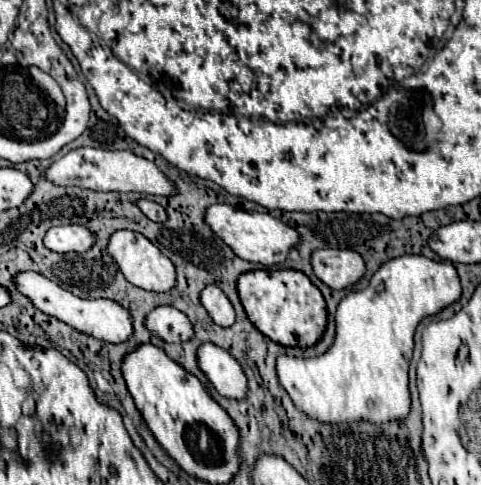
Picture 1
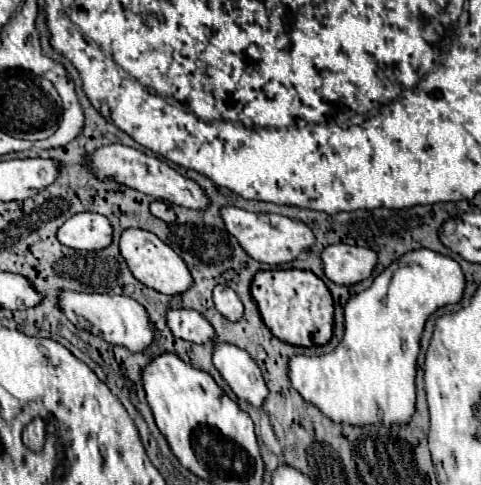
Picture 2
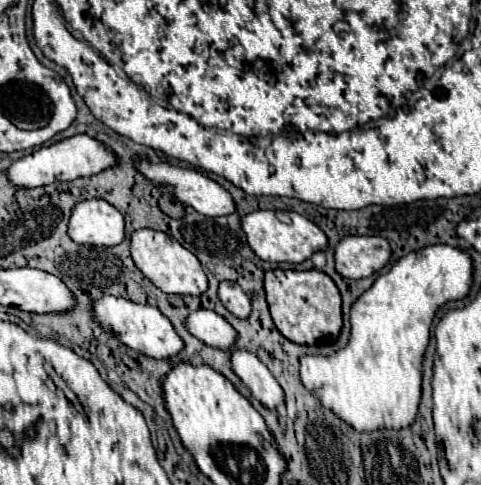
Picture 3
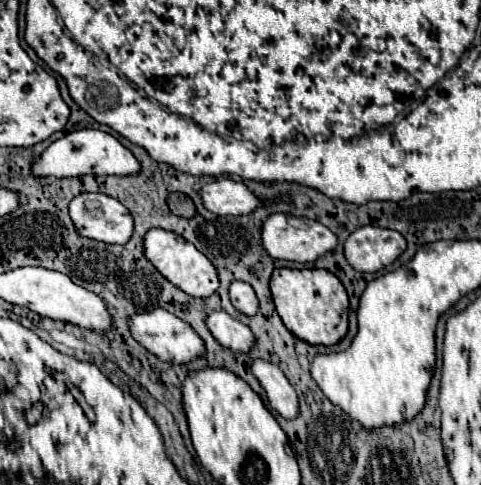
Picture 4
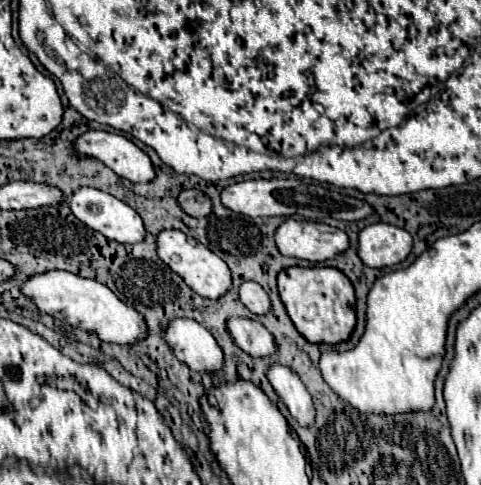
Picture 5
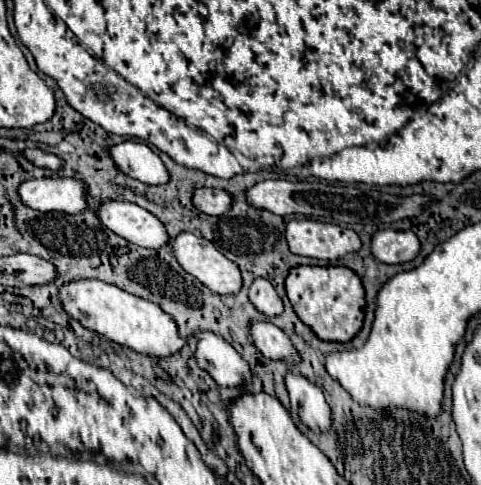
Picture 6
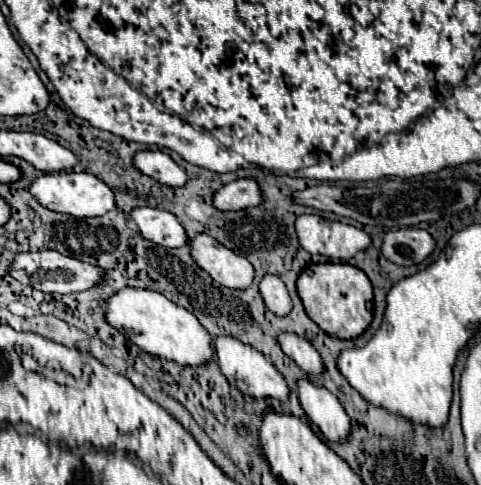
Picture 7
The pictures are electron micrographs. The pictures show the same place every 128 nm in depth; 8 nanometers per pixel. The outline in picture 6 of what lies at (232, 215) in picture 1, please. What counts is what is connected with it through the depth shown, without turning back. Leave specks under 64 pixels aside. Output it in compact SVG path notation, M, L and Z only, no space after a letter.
M308 218L288 222L286 242L292 254L318 260L338 260L360 248L360 238L354 230Z

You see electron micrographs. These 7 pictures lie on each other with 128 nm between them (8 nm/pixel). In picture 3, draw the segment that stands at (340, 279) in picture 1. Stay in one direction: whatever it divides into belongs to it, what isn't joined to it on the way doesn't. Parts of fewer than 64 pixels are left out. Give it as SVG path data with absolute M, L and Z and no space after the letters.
M346 236L336 246L334 260L342 278L368 278L390 260L390 244L378 236Z

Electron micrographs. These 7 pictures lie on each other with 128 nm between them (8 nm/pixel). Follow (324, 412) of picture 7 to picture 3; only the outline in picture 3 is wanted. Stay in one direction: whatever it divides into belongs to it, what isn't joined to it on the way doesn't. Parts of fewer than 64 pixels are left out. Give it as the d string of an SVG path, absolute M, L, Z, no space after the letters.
M230 350L230 368L242 380L242 384L252 392L252 396L270 410L276 410L284 402L284 392L274 380L270 370L258 360L256 354L248 350Z

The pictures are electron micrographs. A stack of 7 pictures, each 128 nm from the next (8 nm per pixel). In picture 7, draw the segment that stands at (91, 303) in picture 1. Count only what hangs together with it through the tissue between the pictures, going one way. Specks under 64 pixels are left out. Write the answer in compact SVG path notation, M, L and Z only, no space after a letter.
M218 336L214 340L214 352L216 352L216 358L218 358L220 372L226 376L226 380L228 380L230 386L234 386L242 394L248 394L248 396L254 396L254 398L278 398L278 400L286 400L288 386L286 386L284 378L252 346L246 346L246 344L242 344L240 340L236 340L232 336Z

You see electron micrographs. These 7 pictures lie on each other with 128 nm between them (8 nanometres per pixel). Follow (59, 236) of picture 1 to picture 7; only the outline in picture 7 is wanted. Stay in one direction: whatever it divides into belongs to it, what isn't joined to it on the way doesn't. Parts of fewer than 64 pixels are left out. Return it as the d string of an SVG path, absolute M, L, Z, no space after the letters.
M134 208L130 212L144 240L164 248L178 248L188 242L188 236L174 214L158 208Z

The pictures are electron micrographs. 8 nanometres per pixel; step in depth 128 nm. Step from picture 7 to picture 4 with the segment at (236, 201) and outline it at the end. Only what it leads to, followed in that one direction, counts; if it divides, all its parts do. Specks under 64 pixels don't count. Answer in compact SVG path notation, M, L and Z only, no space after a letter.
M174 192L172 196L168 196L168 206L170 206L170 212L176 214L176 216L182 216L182 218L192 218L196 208L194 208L194 202L180 194L180 192Z

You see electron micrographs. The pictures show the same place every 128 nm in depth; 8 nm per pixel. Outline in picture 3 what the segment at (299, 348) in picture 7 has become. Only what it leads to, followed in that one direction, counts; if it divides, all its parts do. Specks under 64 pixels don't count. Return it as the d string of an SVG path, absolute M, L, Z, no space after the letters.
M212 310L192 312L186 320L186 328L200 342L204 342L212 348L220 348L220 350L230 350L236 340L236 330L222 316L218 316Z

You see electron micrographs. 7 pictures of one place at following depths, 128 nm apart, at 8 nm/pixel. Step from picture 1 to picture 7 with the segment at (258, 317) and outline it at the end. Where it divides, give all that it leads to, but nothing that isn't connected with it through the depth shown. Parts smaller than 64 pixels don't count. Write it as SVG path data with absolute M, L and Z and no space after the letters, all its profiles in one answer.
M312 264L308 266L296 282L298 296L308 312L308 318L314 320L322 332L336 336L340 340L350 340L360 336L372 322L372 284L368 276L350 264Z

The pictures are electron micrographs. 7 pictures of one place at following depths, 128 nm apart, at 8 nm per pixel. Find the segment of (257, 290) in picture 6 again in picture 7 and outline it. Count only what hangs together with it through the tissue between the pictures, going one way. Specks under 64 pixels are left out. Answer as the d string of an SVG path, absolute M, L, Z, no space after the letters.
M266 274L260 280L260 294L266 304L266 308L276 316L286 316L292 310L292 300L288 296L288 290L284 282L278 276Z

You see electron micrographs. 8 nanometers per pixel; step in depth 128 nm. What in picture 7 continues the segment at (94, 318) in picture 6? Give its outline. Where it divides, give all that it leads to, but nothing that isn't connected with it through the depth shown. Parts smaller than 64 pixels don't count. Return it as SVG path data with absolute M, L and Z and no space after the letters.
M124 288L102 300L102 310L110 326L120 330L134 346L142 352L158 356L162 360L172 360L184 366L204 364L212 358L212 338L200 326L196 316L188 310L172 304L166 296L150 290Z

